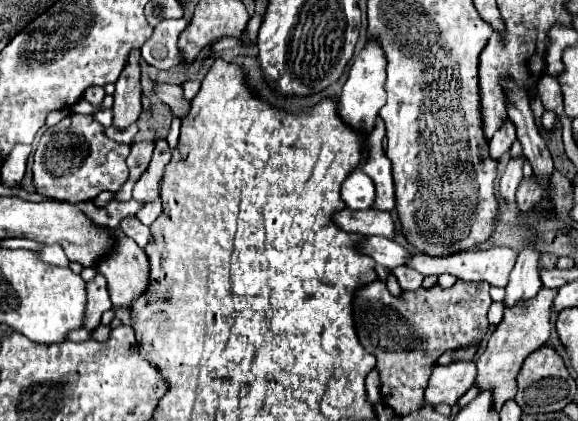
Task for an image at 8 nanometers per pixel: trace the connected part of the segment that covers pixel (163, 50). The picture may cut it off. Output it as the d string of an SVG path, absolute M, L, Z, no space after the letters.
M185 18L164 19L156 27L152 37L142 45L142 57L148 65L156 69L170 69L182 61L182 53L178 53L178 35L188 25Z

